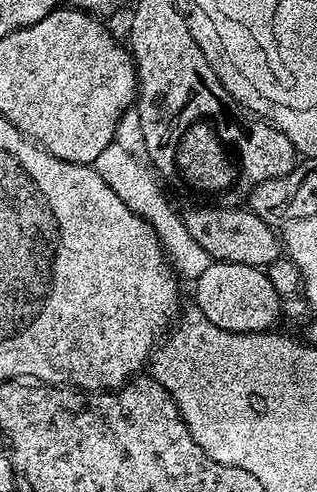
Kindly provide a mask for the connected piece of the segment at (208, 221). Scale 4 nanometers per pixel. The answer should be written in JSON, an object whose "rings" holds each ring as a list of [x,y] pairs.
{"rings":[[[206,207],[184,213],[188,235],[208,251],[211,261],[265,267],[280,256],[280,237],[275,226],[258,218],[246,207]]]}

